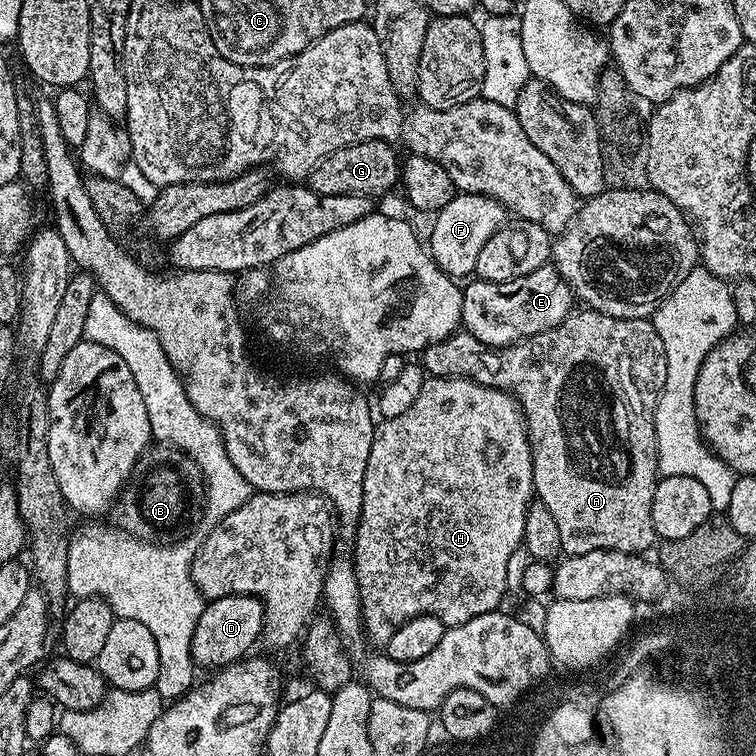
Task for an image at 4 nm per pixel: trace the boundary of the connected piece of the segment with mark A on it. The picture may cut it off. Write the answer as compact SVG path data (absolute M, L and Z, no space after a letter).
M591 310L573 311L562 323L553 328L542 330L533 336L526 336L517 344L506 344L503 348L491 348L489 344L478 342L474 334L457 330L442 342L429 343L423 349L422 368L429 377L459 376L473 380L476 384L500 388L508 392L524 413L524 425L528 427L528 441L532 443L532 487L535 495L554 514L554 523L558 526L558 538L562 538L561 553L564 556L590 554L590 550L618 550L633 554L647 553L647 548L657 543L658 537L654 530L654 518L650 518L650 506L654 502L654 490L658 479L658 442L654 430L654 414L660 391L664 384L669 383L666 374L666 350L662 350L662 338L658 338L658 330L652 325L651 319L635 320L634 318L610 318L610 314Z

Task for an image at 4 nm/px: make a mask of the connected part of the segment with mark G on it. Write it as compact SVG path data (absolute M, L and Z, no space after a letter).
M367 140L334 150L318 166L314 166L306 177L307 187L323 196L334 194L358 194L369 198L384 196L392 187L397 187L402 176L402 164L396 161L396 152L387 140Z

